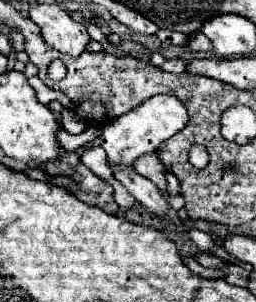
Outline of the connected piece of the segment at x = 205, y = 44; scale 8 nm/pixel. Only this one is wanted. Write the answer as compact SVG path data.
M195 32L191 38L189 38L189 48L193 52L209 52L211 50L211 42L205 38L203 32Z

